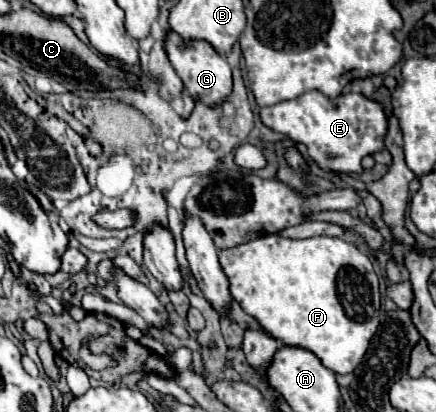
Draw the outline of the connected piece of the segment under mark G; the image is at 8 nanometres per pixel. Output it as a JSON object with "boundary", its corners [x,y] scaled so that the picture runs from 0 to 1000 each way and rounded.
{"boundary":[[[385,80],[381,95],[381,129],[404,167],[408,187],[422,201],[427,226],[445,240],[459,245],[472,260],[491,260],[518,245],[518,235],[532,226],[532,172],[528,158],[518,153],[514,138],[505,138],[472,100],[422,100],[404,80]]]}

